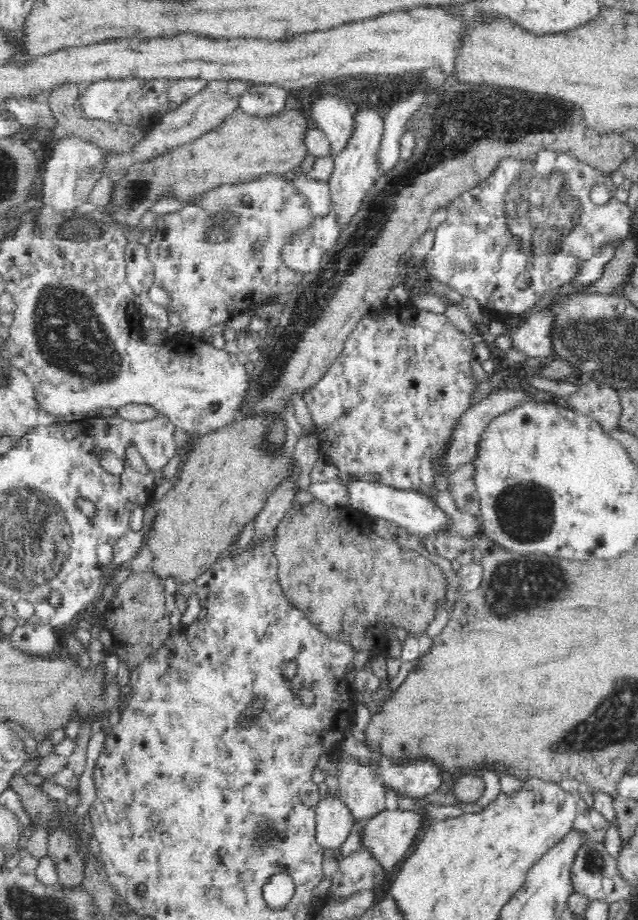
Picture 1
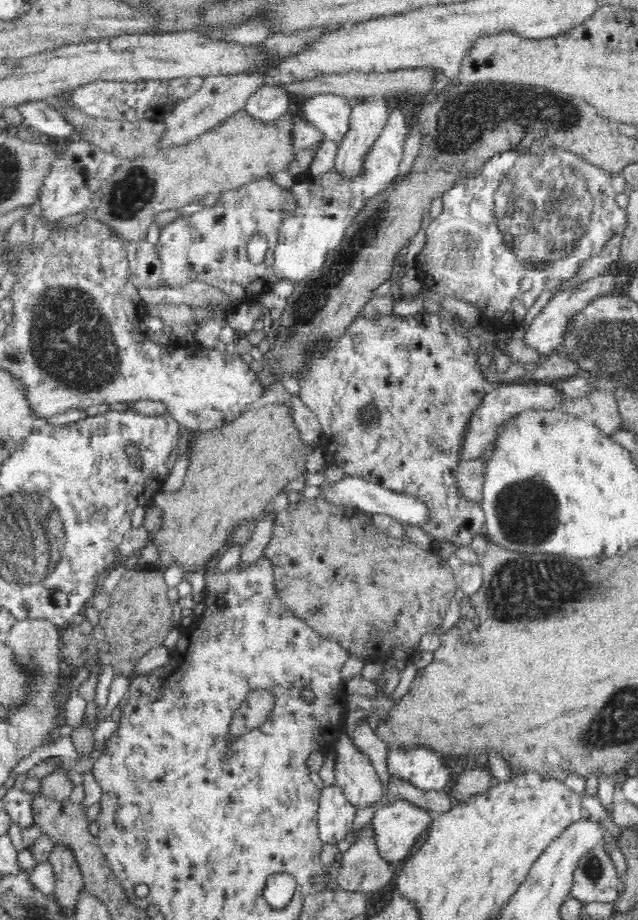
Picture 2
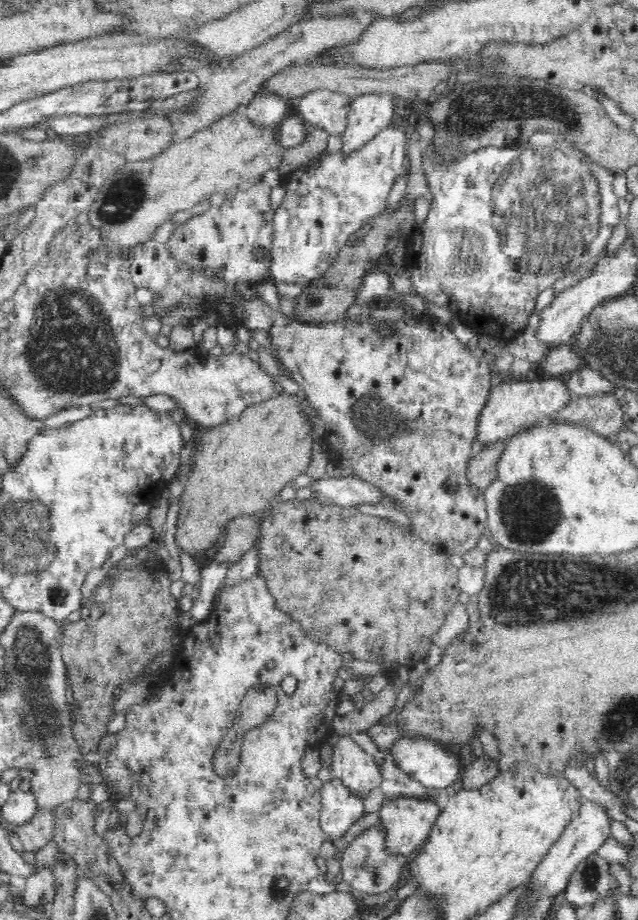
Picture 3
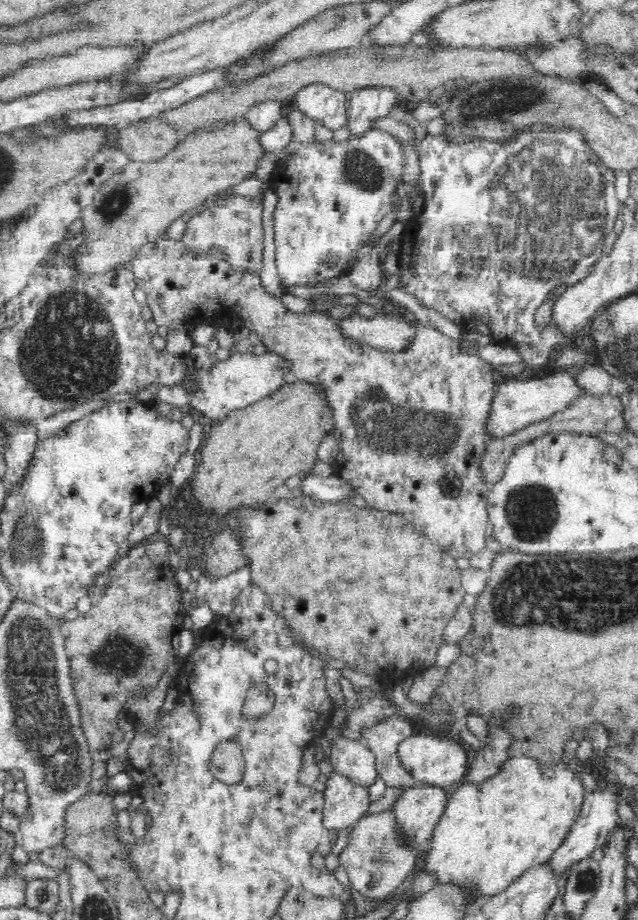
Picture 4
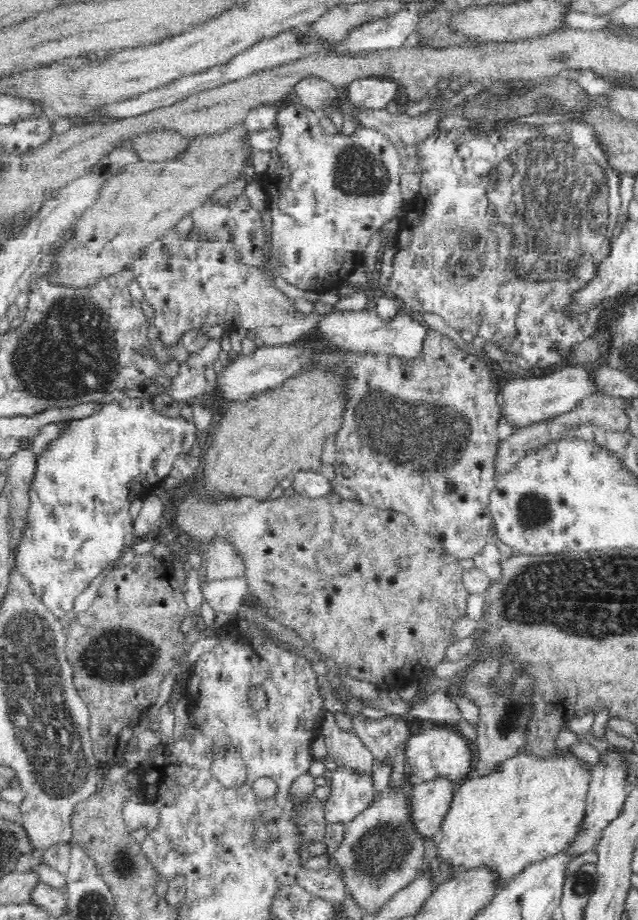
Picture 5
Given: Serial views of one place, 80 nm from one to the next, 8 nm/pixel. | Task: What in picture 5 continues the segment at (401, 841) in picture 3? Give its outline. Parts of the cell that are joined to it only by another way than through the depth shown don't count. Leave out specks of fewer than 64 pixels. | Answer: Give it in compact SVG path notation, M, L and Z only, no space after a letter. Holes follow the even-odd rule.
M438 776L428 782L416 781L411 788L414 823L425 838L431 838L442 829L457 787L457 782L446 776Z

